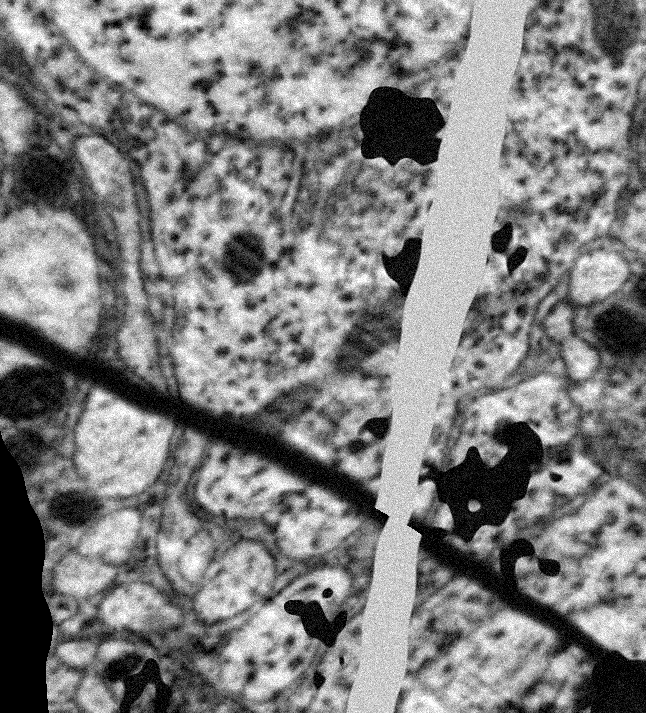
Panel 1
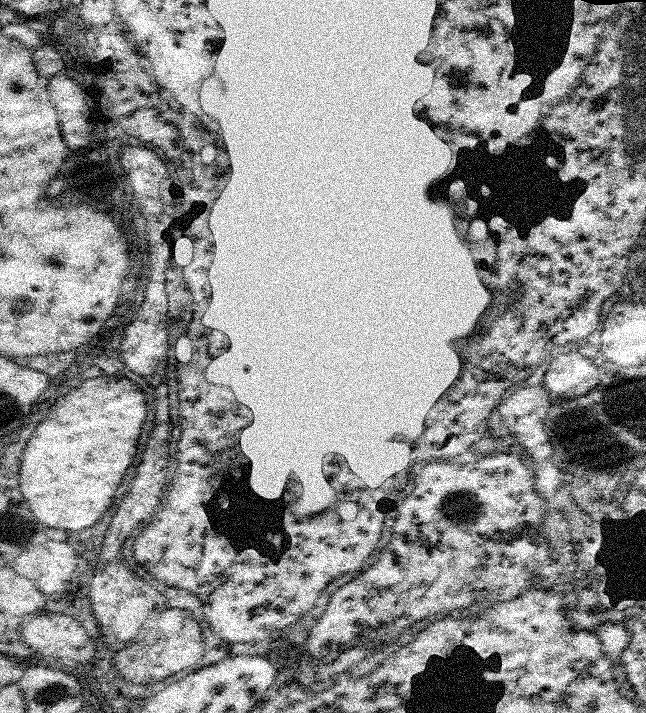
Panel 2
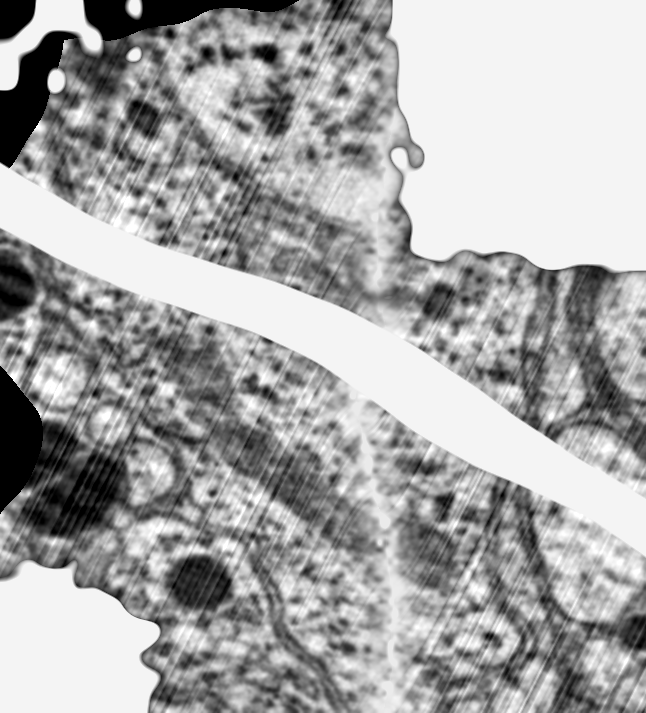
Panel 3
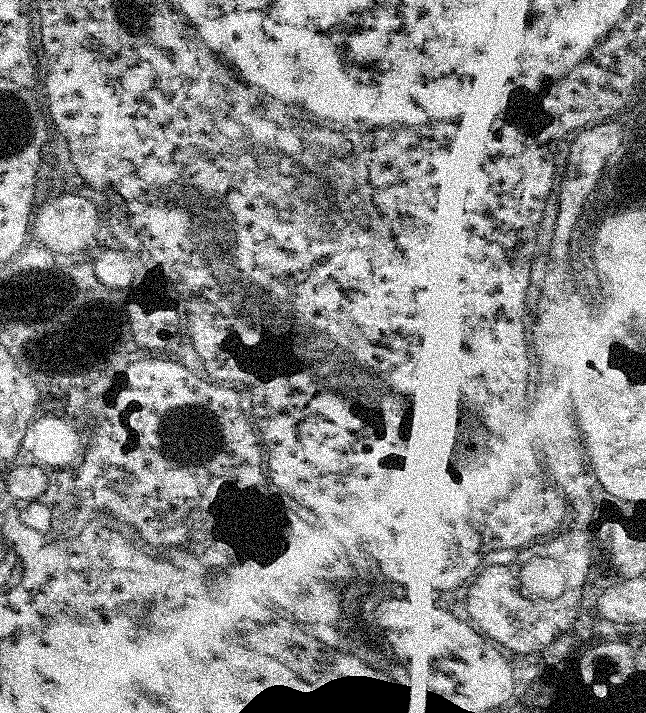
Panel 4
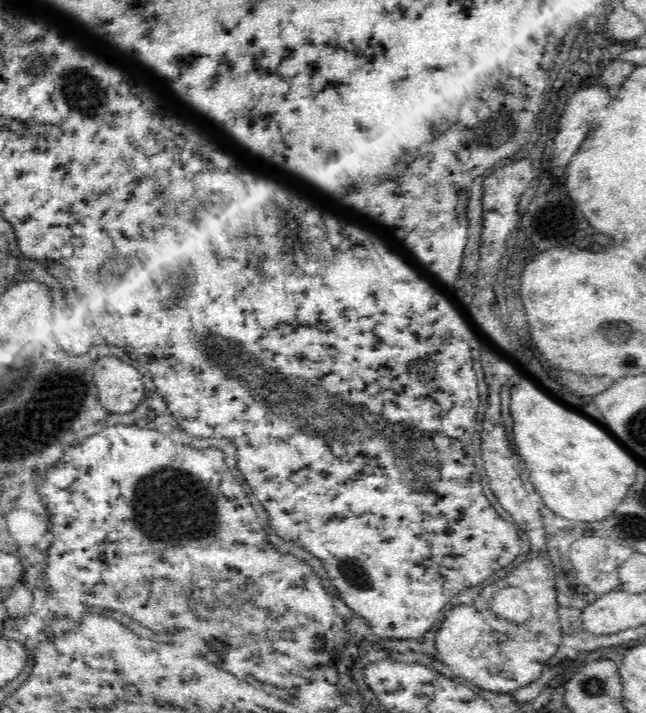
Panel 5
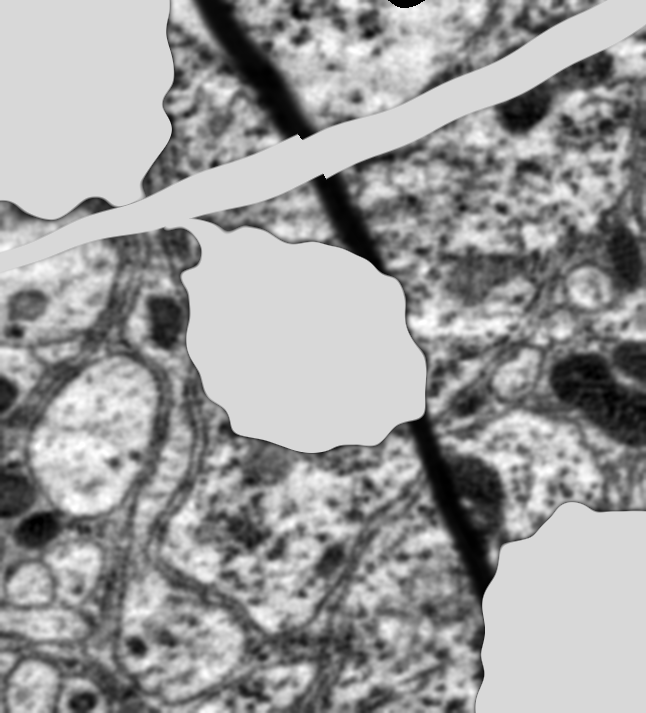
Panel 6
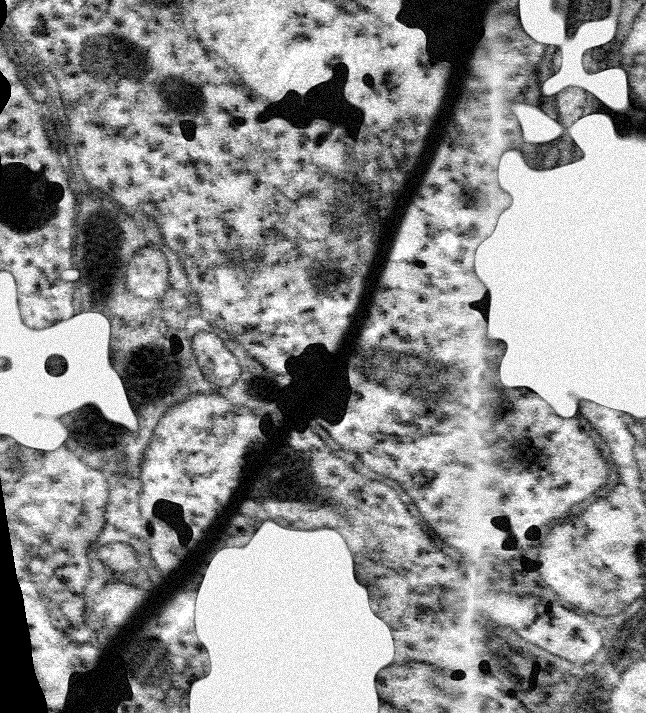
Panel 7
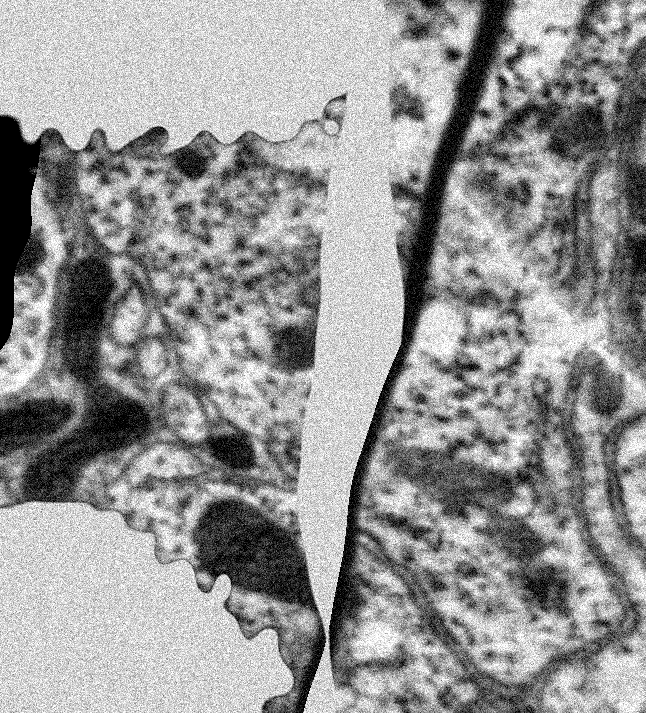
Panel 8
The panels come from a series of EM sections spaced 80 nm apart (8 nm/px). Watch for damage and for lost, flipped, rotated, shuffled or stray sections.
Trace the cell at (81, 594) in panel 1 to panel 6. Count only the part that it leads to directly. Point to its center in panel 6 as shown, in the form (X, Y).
(30, 584)

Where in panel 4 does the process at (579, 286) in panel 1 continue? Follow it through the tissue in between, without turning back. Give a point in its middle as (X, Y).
(114, 270)

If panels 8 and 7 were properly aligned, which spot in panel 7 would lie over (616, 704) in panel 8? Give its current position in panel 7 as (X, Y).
(614, 567)

